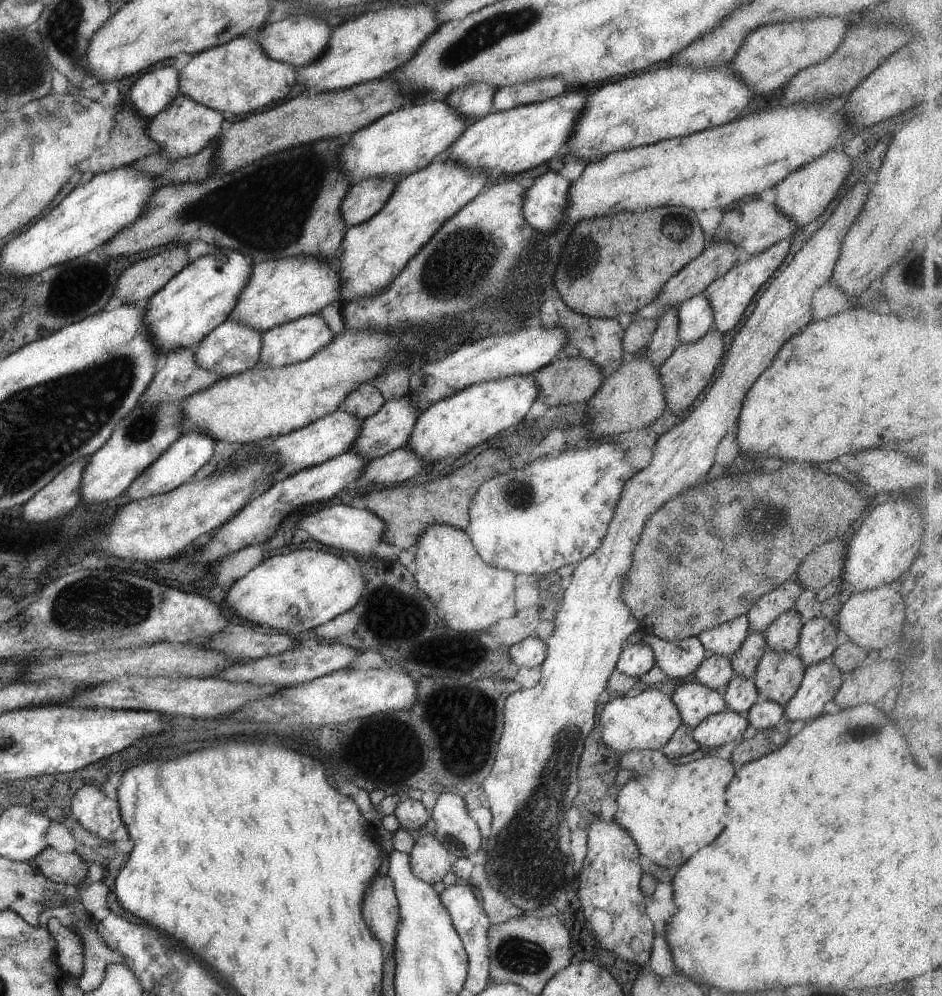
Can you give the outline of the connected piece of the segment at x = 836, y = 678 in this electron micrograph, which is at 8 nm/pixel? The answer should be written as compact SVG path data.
M829 660L804 668L795 694L783 706L783 720L811 722L823 713L823 704L832 700L842 683L840 670Z

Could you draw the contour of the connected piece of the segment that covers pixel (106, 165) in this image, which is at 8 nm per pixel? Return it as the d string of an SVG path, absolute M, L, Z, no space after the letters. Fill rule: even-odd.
M129 105L128 108L123 108L121 112L115 112L114 123L110 128L107 144L92 150L86 156L85 160L82 160L75 165L75 170L77 169L81 173L92 172L93 175L106 173L111 169L116 169L123 165L129 165L138 158L157 153L160 147L154 140L149 139L145 134L144 128L146 127L146 124L147 121L133 110L131 105Z

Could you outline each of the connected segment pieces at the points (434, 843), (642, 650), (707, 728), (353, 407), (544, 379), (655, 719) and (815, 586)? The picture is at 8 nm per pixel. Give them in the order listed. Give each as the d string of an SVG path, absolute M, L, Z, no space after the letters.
M429 834L415 840L408 855L411 874L430 885L441 881L452 866L447 849Z
M640 640L633 645L624 645L619 653L615 669L631 678L638 678L655 666L651 648Z
M727 708L703 717L692 729L692 737L705 748L719 748L731 740L741 740L741 734L748 726L745 714L737 714Z
M367 381L366 383L359 383L358 387L347 394L341 402L341 407L349 415L363 420L375 414L385 401L375 385Z
M581 357L553 359L550 363L530 373L538 390L535 399L547 408L585 403L601 384L603 376L600 372L599 367L593 365L590 360Z
M643 689L637 696L624 694L603 706L599 714L600 739L605 747L621 754L639 749L659 750L681 723L679 711L669 697L659 689Z
M833 539L814 548L796 568L797 582L801 588L816 593L829 582L836 581L842 570L845 545L841 540Z

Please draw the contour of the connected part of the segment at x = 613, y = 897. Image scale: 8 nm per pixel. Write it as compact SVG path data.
M595 816L586 828L586 855L576 881L585 927L615 958L634 964L641 971L651 956L653 925L652 919L646 916L645 896L638 885L643 873L638 860L640 852L628 832L614 820L604 822Z

